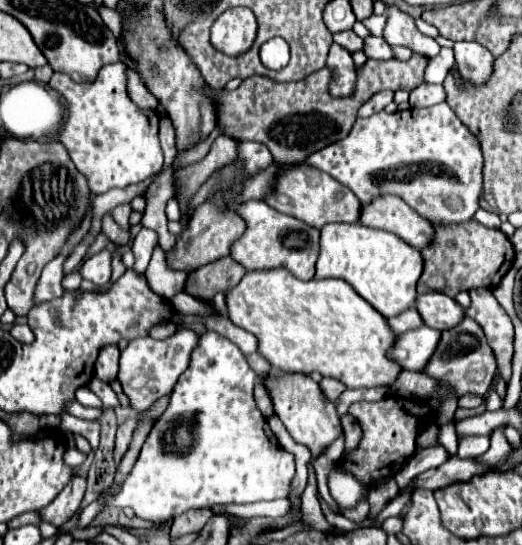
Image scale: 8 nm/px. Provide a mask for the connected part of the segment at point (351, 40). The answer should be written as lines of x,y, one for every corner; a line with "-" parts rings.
346,30
346,32
338,32
334,34
334,42
340,44
342,48
346,48
350,54
358,52
364,48
364,40
360,36
356,36
352,30

